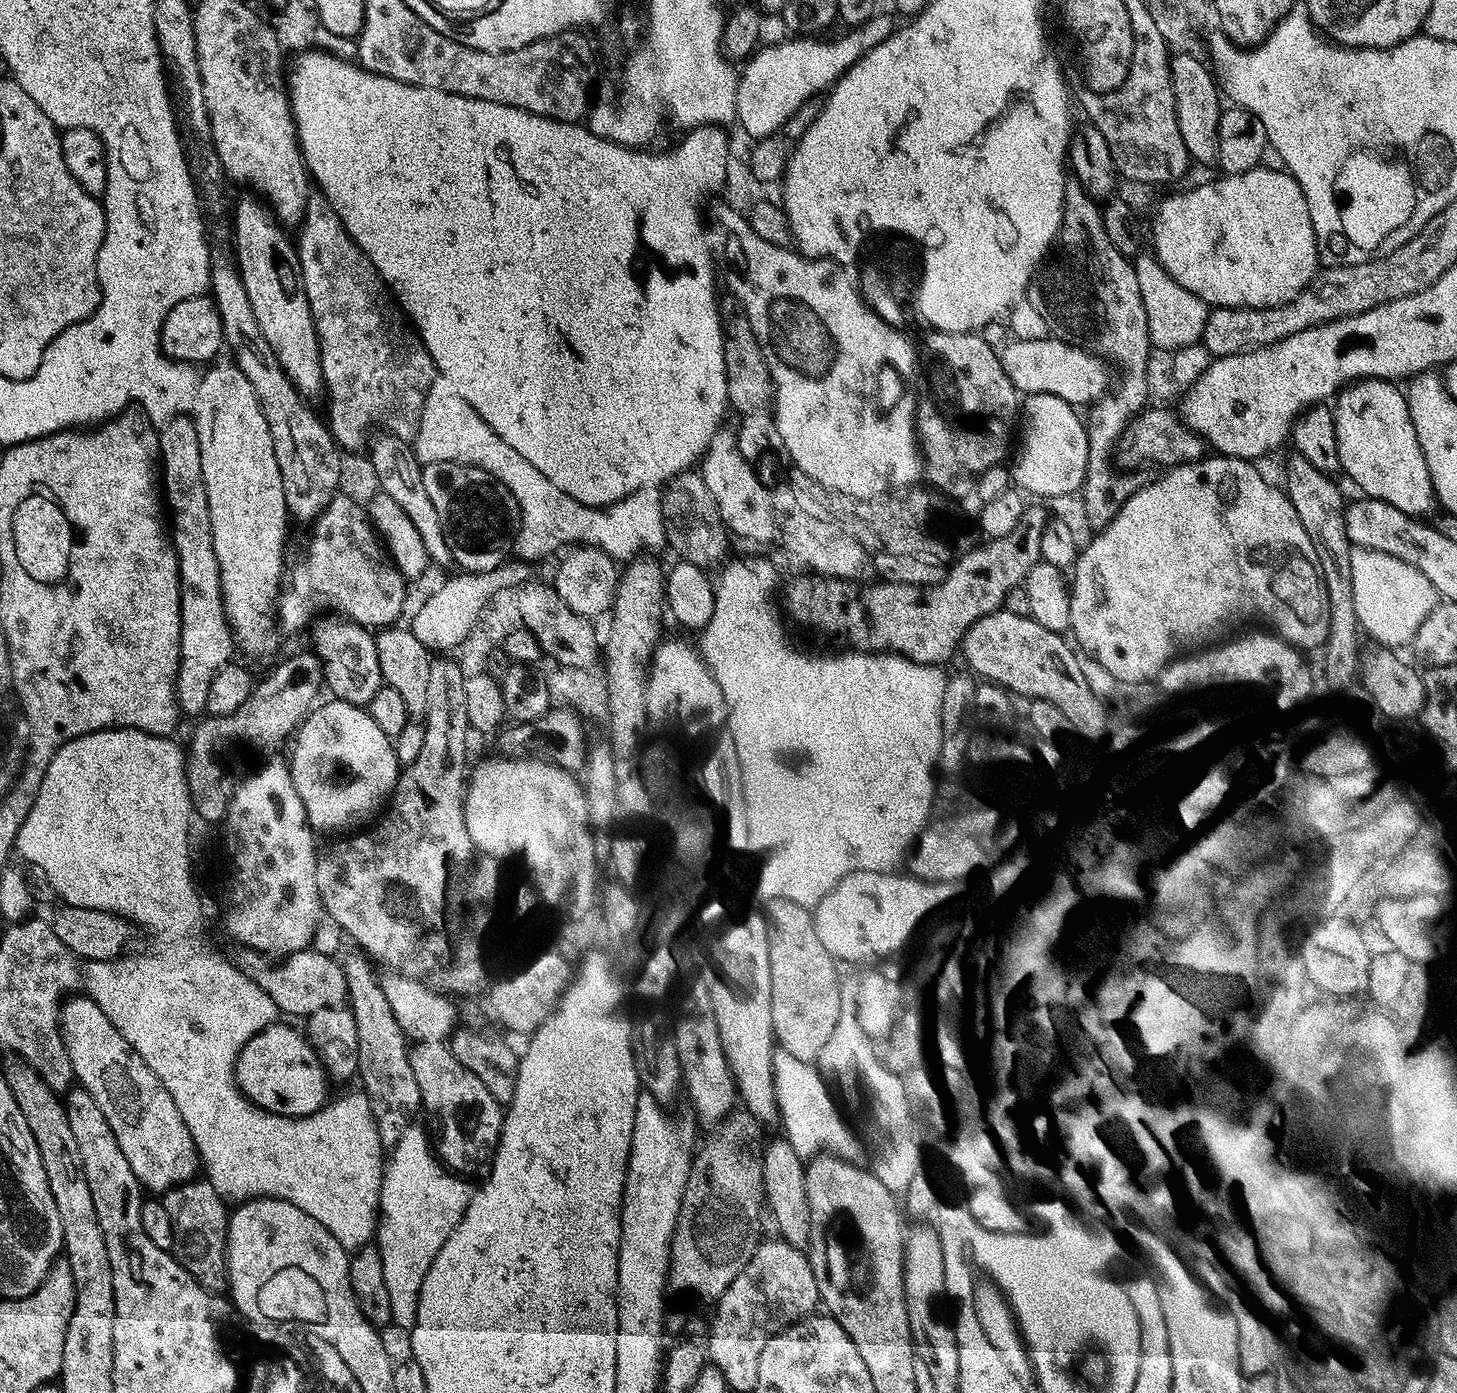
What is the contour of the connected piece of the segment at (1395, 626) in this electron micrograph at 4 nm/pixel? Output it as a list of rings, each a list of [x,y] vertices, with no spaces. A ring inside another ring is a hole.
[[[1353,547],[1350,554],[1353,570],[1354,610],[1359,627],[1370,632],[1386,646],[1408,644],[1416,637],[1416,631],[1430,614],[1434,605],[1434,589],[1430,578],[1413,564],[1399,560],[1376,549]]]

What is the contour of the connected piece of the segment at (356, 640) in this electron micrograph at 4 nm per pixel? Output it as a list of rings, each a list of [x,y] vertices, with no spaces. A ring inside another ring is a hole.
[[[328,614],[325,620],[317,619],[311,625],[312,644],[316,657],[320,660],[320,667],[324,670],[324,684],[332,691],[331,695],[337,700],[346,702],[347,704],[358,704],[366,706],[370,702],[370,698],[374,698],[374,694],[384,684],[382,678],[382,666],[378,666],[378,646],[376,645],[376,637],[363,624],[353,623],[347,618],[341,618],[336,614]]]

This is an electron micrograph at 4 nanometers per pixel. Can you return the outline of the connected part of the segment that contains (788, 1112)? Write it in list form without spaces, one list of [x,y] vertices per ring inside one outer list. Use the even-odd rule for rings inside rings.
[[[783,1050],[777,1051],[772,1061],[778,1120],[788,1128],[800,1128],[800,1140],[791,1141],[798,1155],[802,1158],[811,1158],[817,1154],[827,1154],[840,1160],[859,1161],[859,1156],[866,1152],[865,1145],[859,1135],[856,1137],[848,1129],[848,1124],[844,1121],[845,1113],[840,1113],[836,1109],[836,1104],[832,1101],[833,1089],[819,1067],[815,1063],[802,1062],[802,1058],[794,1058],[794,1054]]]

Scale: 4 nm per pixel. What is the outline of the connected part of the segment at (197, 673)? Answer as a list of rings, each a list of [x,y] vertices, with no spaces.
[[[187,415],[176,416],[159,429],[160,463],[162,465],[162,496],[170,513],[170,539],[176,548],[180,567],[180,673],[176,676],[176,700],[185,717],[199,717],[206,709],[210,682],[224,664],[233,659],[234,637],[224,613],[224,599],[220,589],[218,558],[214,552],[214,538],[210,526],[210,506],[206,502],[206,482],[202,478],[202,458],[198,446],[196,425]]]

